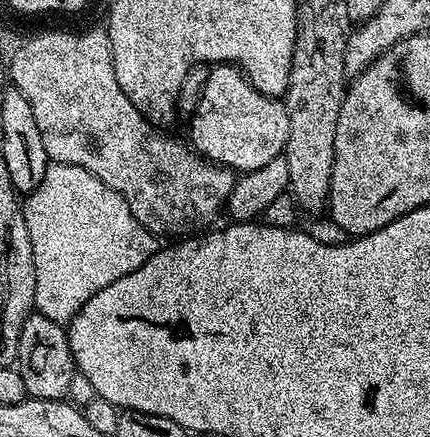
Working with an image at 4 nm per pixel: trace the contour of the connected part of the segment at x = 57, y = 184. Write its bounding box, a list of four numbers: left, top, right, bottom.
[23,163,157,325]

